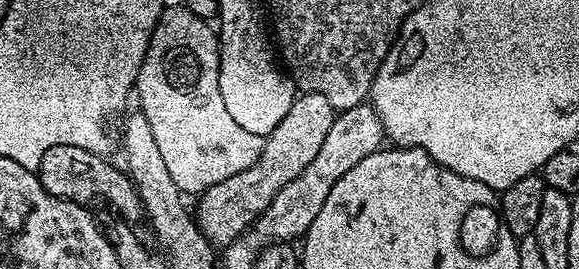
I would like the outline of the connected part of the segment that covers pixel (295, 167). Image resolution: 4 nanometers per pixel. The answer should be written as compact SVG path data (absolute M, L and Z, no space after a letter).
M301 92L288 112L281 116L274 131L264 138L264 150L255 163L246 167L246 171L238 171L238 175L230 175L222 179L222 183L214 183L214 187L199 194L194 216L204 238L217 250L223 251L247 233L266 207L270 207L274 195L278 195L290 179L298 179L298 175L306 171L322 143L326 143L330 123L334 123L336 115L337 110L330 107L330 99L317 93Z

